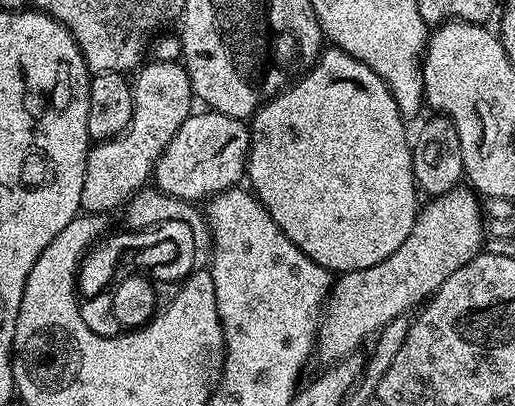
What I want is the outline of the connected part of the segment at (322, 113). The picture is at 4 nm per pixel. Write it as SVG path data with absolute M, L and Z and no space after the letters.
M334 46L324 47L310 72L304 72L298 80L284 88L278 96L261 105L254 116L250 117L251 149L247 151L246 183L250 191L254 192L255 197L265 206L273 222L277 222L277 226L285 230L285 234L304 254L313 258L313 262L317 262L328 272L342 274L377 266L377 262L389 258L389 254L393 254L393 250L397 250L397 246L401 246L401 242L409 238L415 214L421 207L420 201L415 201L417 185L411 165L412 141L409 139L409 132L407 136L407 128L403 124L406 124L405 118L399 113L399 107L389 86L385 86L385 82L377 73L369 70L365 62L357 62L357 58L353 58L348 52L342 52Z

